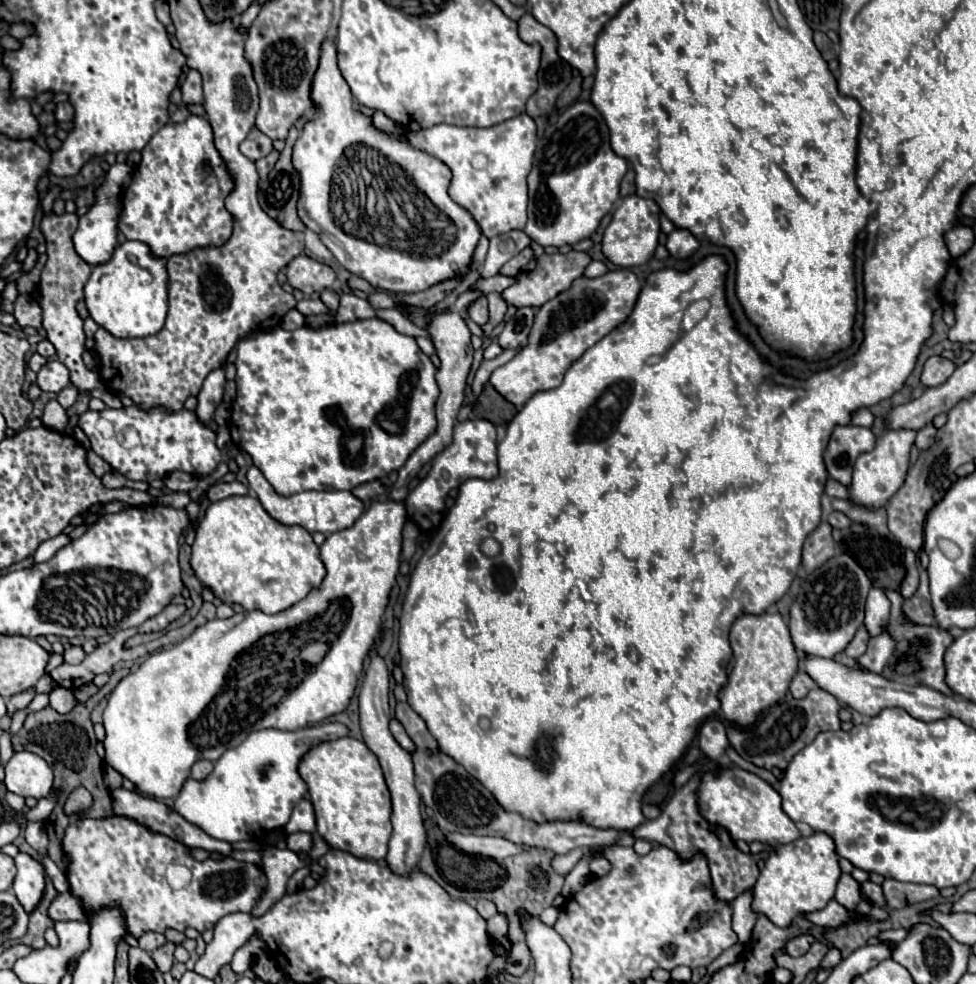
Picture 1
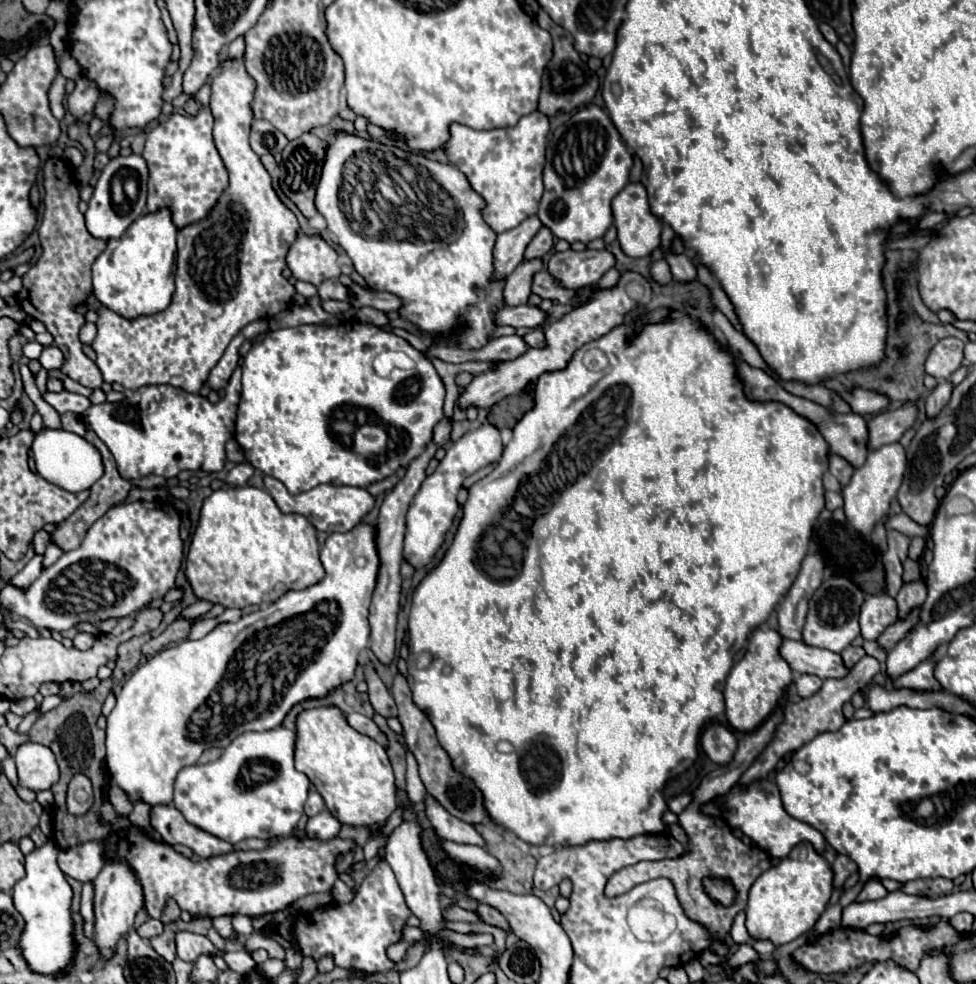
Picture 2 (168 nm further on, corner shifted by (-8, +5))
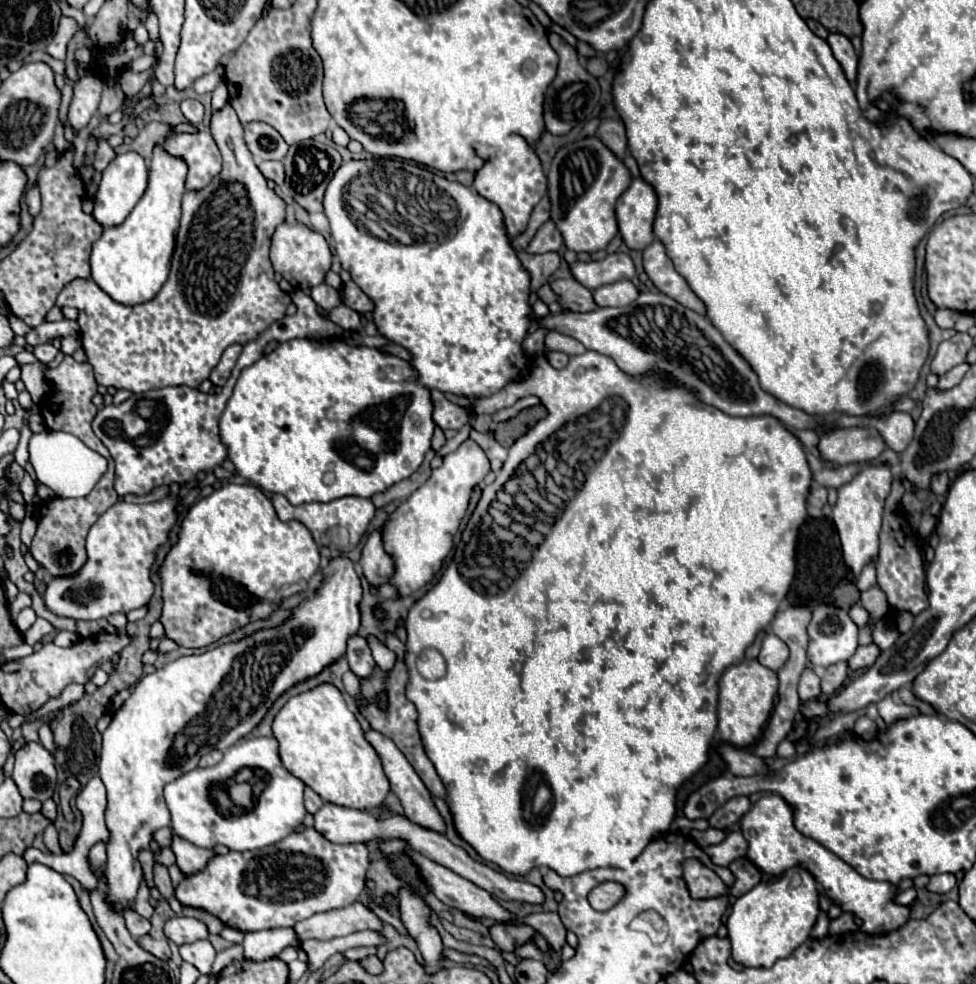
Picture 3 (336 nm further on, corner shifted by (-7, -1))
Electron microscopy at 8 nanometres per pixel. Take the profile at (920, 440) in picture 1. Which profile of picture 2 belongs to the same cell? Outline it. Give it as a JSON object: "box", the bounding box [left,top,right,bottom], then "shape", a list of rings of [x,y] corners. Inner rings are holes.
{"box":[925,382,953,418],"shape":[[[941,382],[937,388],[933,388],[925,398],[925,414],[927,418],[935,418],[951,400],[953,386],[949,382]]]}

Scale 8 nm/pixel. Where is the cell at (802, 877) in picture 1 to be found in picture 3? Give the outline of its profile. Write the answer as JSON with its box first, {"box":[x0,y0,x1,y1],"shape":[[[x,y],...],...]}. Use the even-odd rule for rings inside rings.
{"box":[726,866,818,968],"shape":[[[794,866],[768,882],[756,884],[734,902],[726,920],[732,960],[744,968],[770,968],[778,958],[790,956],[808,940],[818,912],[818,886],[812,874],[800,866]],[[796,874],[800,876],[800,882],[794,878]]]}

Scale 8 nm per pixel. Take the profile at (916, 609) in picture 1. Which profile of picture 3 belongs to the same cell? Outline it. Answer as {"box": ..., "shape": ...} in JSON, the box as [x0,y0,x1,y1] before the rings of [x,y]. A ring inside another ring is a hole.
{"box":[848,644,880,672],"shape":[[[874,644],[858,646],[858,650],[856,650],[856,652],[850,656],[850,660],[848,660],[848,668],[850,668],[852,672],[866,670],[866,668],[870,668],[870,666],[876,662],[878,654],[880,654],[880,650],[878,650],[878,646],[874,646]]]}

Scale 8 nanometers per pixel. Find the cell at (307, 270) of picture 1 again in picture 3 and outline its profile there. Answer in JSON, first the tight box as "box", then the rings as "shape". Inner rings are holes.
{"box":[270,220,332,290],"shape":[[[286,220],[286,222],[278,224],[272,234],[270,260],[272,260],[274,270],[278,274],[282,274],[284,280],[288,280],[294,288],[306,290],[306,288],[314,288],[324,282],[324,276],[332,264],[332,252],[330,252],[322,234],[310,230],[308,226],[304,226],[300,222]]]}

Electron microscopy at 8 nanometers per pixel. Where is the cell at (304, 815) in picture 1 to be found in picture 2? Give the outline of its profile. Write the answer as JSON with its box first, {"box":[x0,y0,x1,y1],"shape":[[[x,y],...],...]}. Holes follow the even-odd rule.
{"box":[305,790,325,816],"shape":[[[311,790],[311,792],[309,792],[309,798],[307,798],[307,802],[305,802],[305,814],[307,814],[307,816],[315,816],[315,814],[319,814],[319,812],[323,812],[323,810],[325,810],[323,798],[319,796],[319,792]]]}

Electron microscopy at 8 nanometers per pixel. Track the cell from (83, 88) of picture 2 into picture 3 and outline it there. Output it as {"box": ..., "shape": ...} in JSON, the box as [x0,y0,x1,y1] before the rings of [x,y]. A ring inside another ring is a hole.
{"box":[68,76,102,130],"shape":[[[84,76],[74,86],[74,98],[70,104],[68,120],[74,130],[88,126],[92,114],[98,110],[102,94],[102,80],[98,76]]]}

